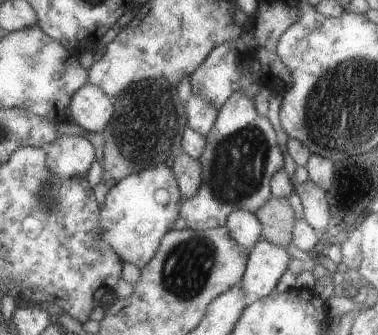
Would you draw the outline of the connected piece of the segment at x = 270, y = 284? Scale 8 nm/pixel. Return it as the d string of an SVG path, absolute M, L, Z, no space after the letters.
M259 239L248 251L246 271L242 275L238 287L246 292L247 303L251 303L260 297L266 296L277 285L279 277L287 269L289 260L292 257L287 254L287 247L279 247L269 243L267 240Z

